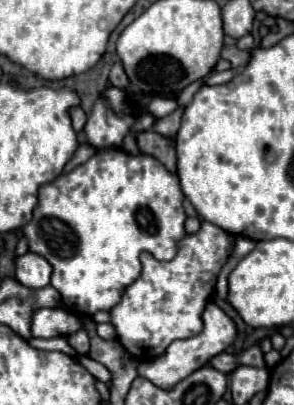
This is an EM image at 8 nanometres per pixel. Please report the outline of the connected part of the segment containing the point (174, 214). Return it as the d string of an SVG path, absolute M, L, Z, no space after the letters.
M105 149L39 189L39 205L33 211L33 219L23 227L23 233L29 239L29 251L43 255L51 263L51 285L59 291L65 307L71 313L93 317L97 311L111 311L121 301L127 285L141 273L139 255L143 251L149 251L159 261L169 261L177 255L177 243L187 235L183 227L187 219L183 199L177 175L169 173L155 157Z

